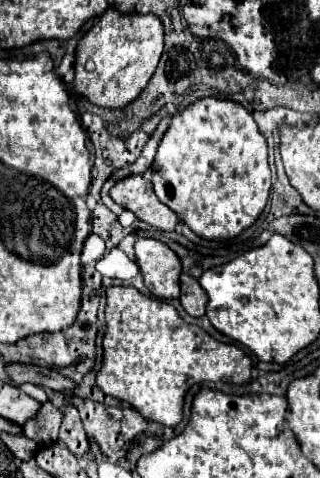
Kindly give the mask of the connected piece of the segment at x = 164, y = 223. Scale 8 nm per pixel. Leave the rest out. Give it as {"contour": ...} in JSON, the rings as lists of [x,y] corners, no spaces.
{"contour":[[[131,175],[111,187],[111,199],[137,215],[137,219],[161,229],[175,231],[179,217],[169,211],[163,203],[159,203],[157,195],[153,195],[153,185],[143,175]]]}

